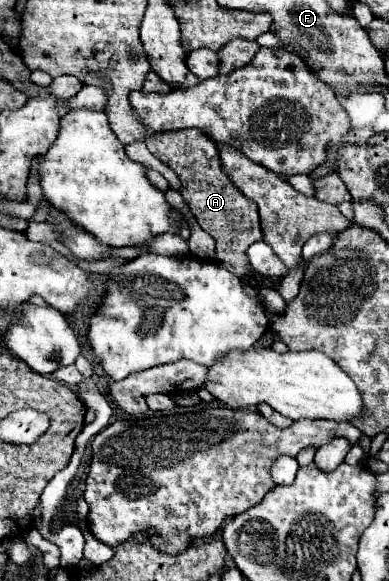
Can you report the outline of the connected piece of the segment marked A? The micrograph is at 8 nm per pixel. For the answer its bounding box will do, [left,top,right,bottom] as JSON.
[152,129,262,277]

